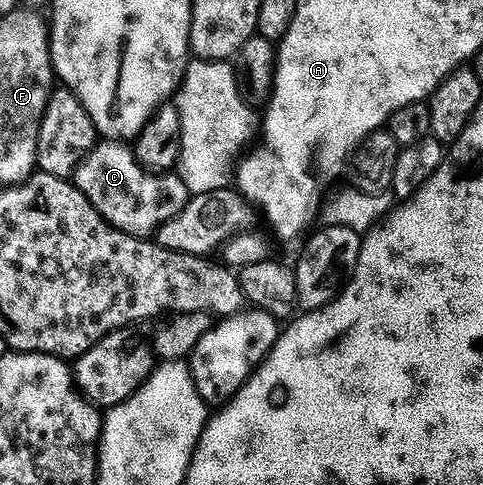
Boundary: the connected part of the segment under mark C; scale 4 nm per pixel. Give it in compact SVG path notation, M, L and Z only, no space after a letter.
M98 141L97 147L85 158L80 169L77 170L75 185L83 192L83 196L87 196L87 200L91 200L91 204L97 209L99 216L108 220L116 230L122 230L124 234L146 240L152 239L161 227L179 217L187 208L191 197L187 184L183 184L181 177L152 176L150 171L137 161L136 153L122 141Z

